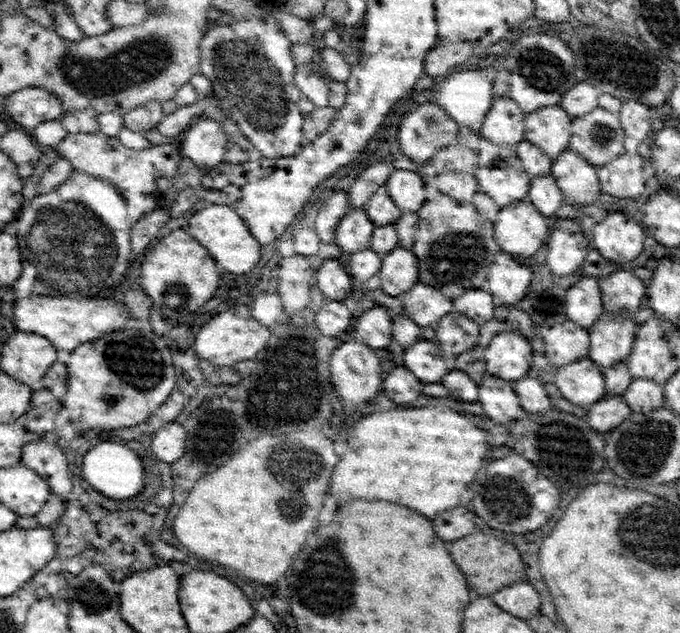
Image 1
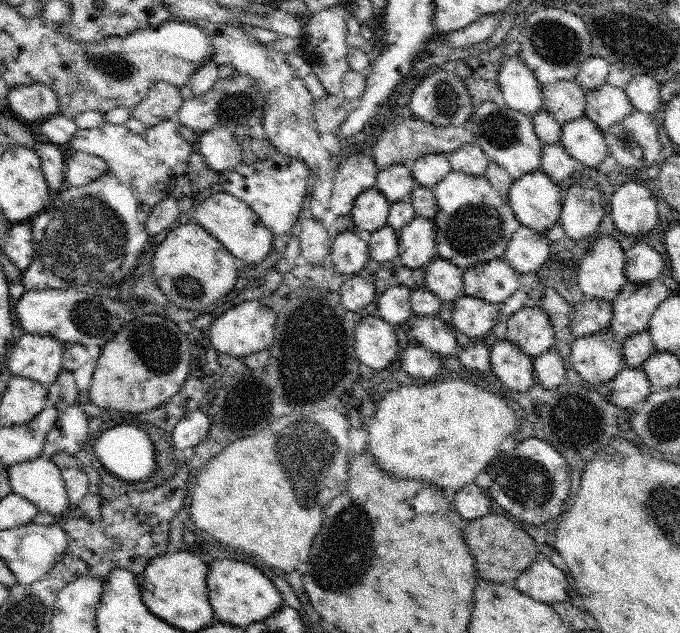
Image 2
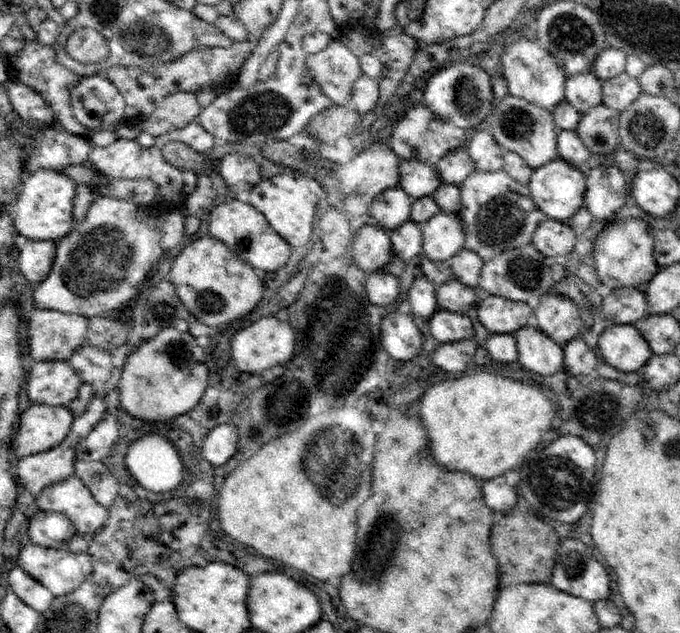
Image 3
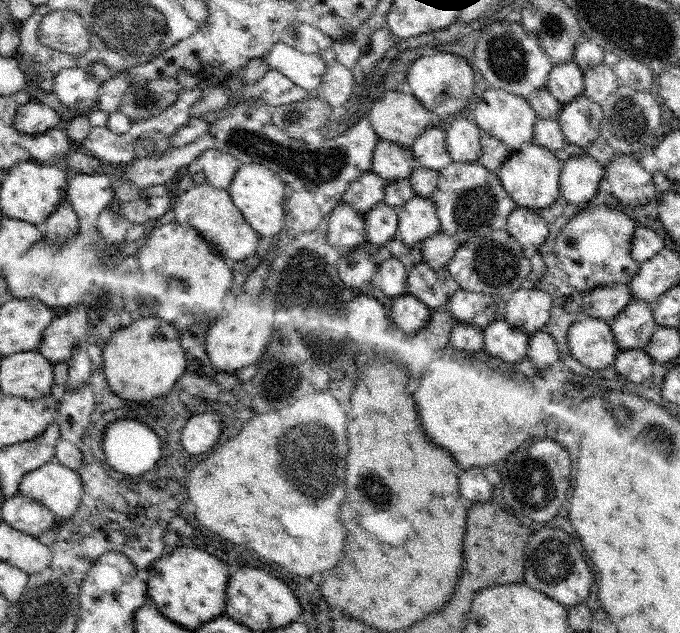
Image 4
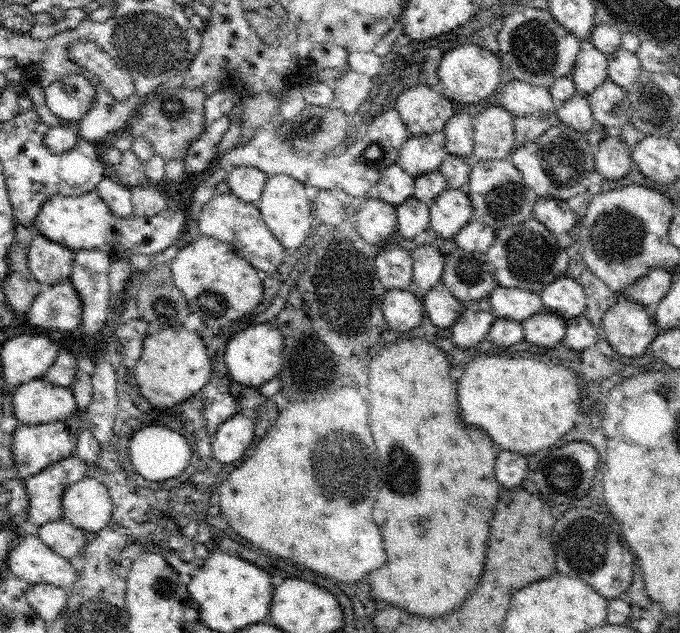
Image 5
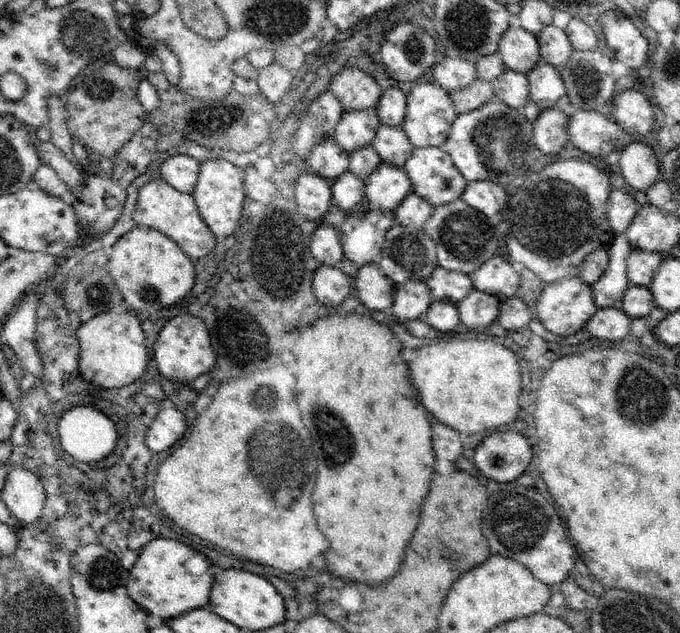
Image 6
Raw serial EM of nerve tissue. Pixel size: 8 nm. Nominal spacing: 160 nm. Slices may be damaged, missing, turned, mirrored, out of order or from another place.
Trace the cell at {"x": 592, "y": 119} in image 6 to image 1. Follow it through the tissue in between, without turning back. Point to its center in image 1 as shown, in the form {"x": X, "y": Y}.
{"x": 619, "y": 239}

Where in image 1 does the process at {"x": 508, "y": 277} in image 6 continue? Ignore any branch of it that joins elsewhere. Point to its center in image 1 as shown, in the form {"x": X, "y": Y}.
{"x": 509, "y": 356}

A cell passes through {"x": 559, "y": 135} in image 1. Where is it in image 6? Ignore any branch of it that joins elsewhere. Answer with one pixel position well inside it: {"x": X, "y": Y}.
{"x": 519, "y": 49}

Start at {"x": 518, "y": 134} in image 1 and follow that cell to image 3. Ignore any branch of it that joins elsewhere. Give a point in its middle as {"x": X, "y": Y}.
{"x": 532, "y": 73}

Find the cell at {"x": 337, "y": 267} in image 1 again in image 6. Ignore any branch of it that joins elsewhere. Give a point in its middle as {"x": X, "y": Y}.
{"x": 313, "y": 193}

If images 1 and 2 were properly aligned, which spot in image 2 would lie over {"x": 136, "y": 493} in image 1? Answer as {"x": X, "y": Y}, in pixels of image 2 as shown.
{"x": 155, "y": 483}

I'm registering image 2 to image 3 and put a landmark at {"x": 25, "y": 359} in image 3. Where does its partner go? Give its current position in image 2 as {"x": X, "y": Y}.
{"x": 0, "y": 341}

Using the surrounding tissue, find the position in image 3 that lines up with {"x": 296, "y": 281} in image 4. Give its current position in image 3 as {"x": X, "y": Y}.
{"x": 324, "y": 291}

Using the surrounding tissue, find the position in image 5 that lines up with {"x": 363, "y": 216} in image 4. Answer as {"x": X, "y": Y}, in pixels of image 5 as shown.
{"x": 395, "y": 221}

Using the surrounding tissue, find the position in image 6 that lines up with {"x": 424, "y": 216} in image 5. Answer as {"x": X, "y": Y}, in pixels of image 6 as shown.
{"x": 359, "y": 205}

